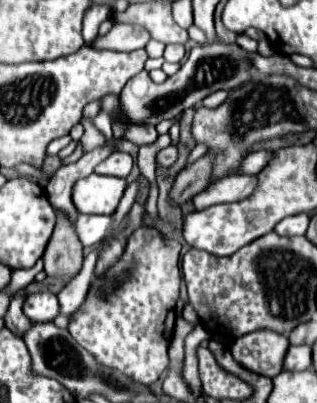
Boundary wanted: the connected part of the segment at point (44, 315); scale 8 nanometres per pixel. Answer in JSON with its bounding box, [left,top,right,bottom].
[23,293,59,323]

